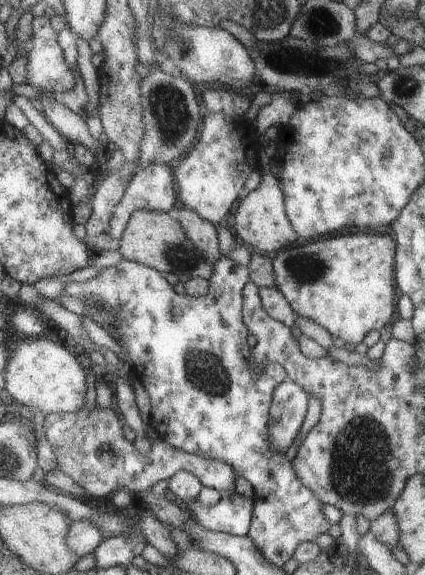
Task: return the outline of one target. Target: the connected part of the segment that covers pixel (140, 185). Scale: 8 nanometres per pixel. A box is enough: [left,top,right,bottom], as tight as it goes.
[108,164,178,240]

